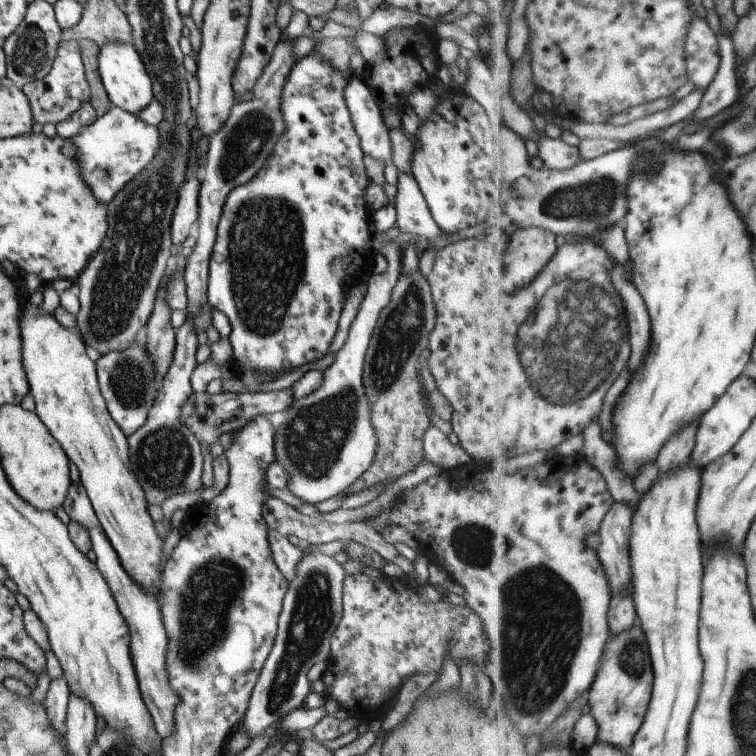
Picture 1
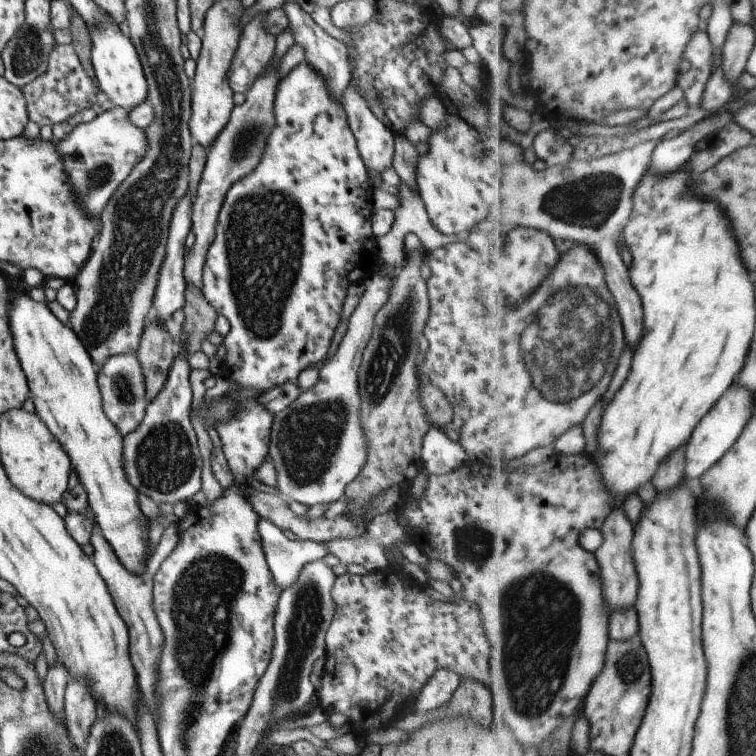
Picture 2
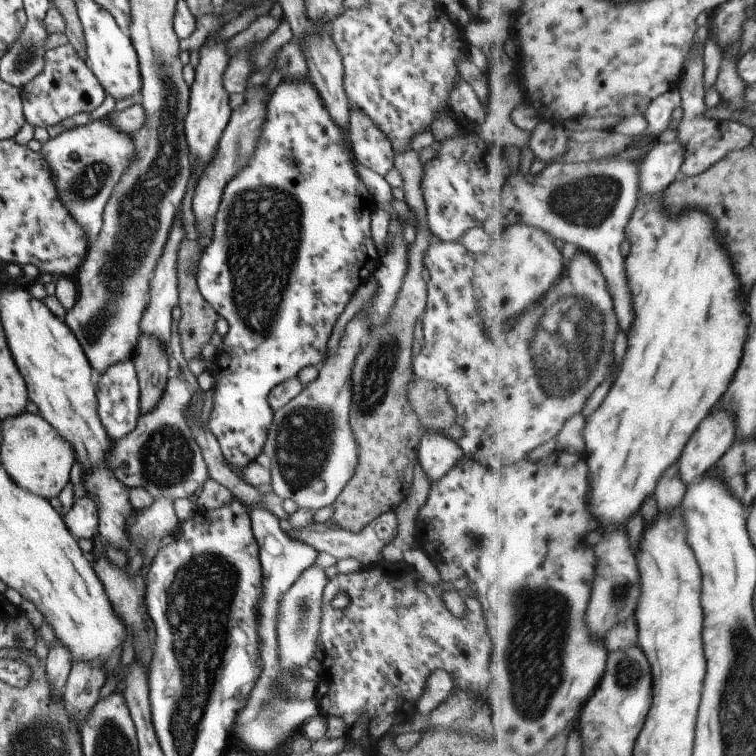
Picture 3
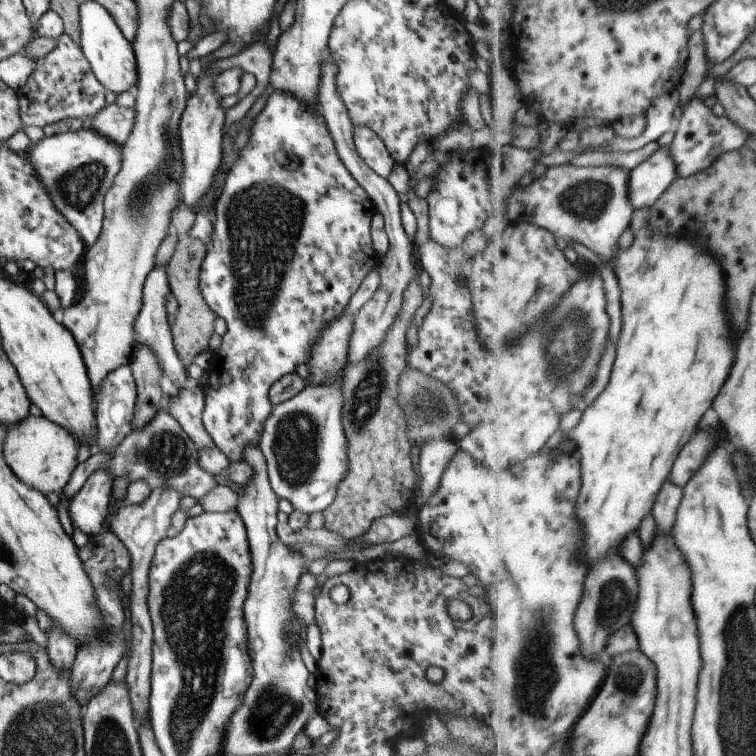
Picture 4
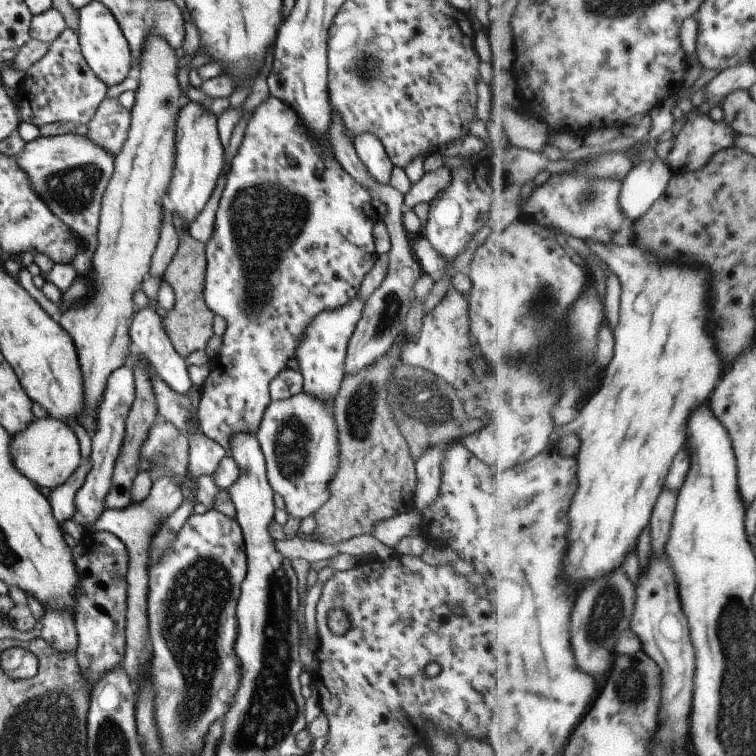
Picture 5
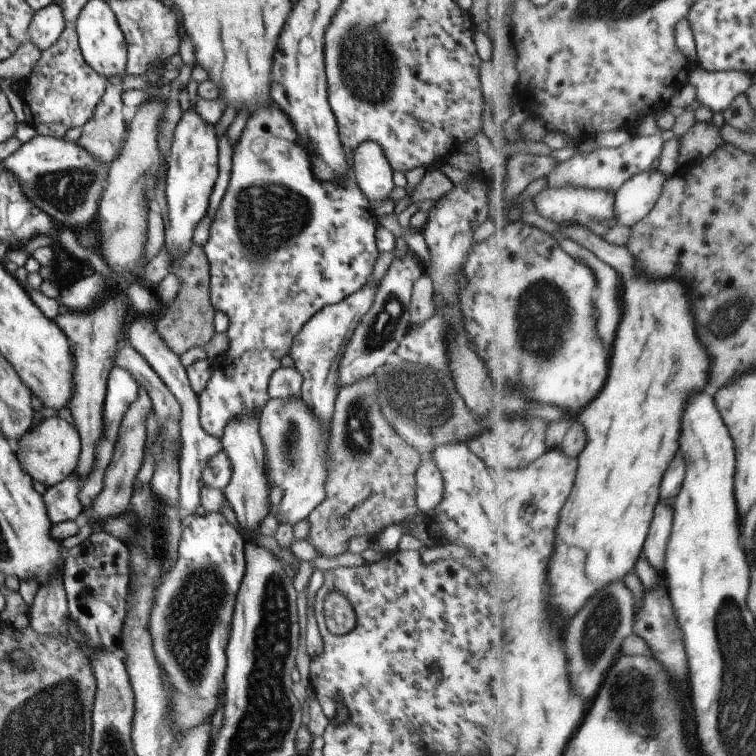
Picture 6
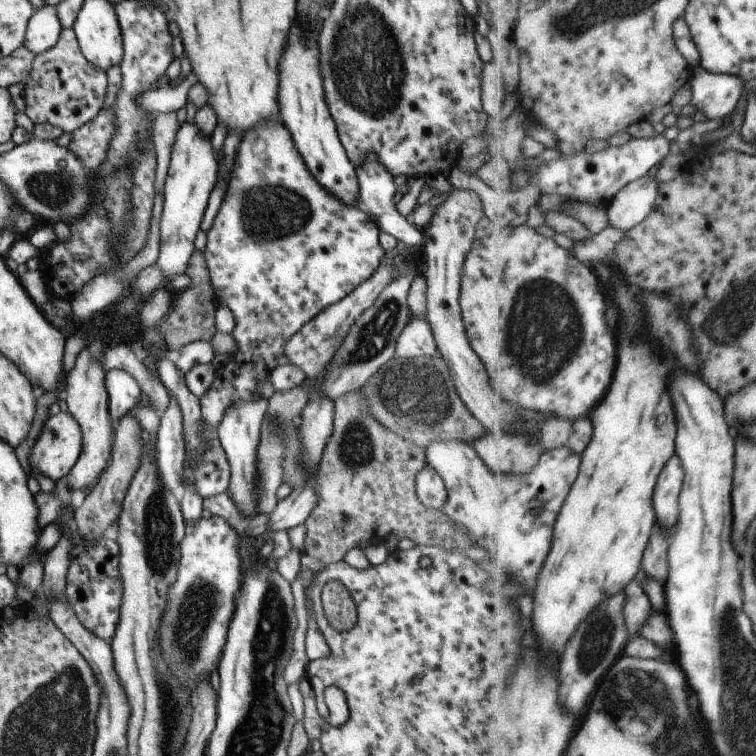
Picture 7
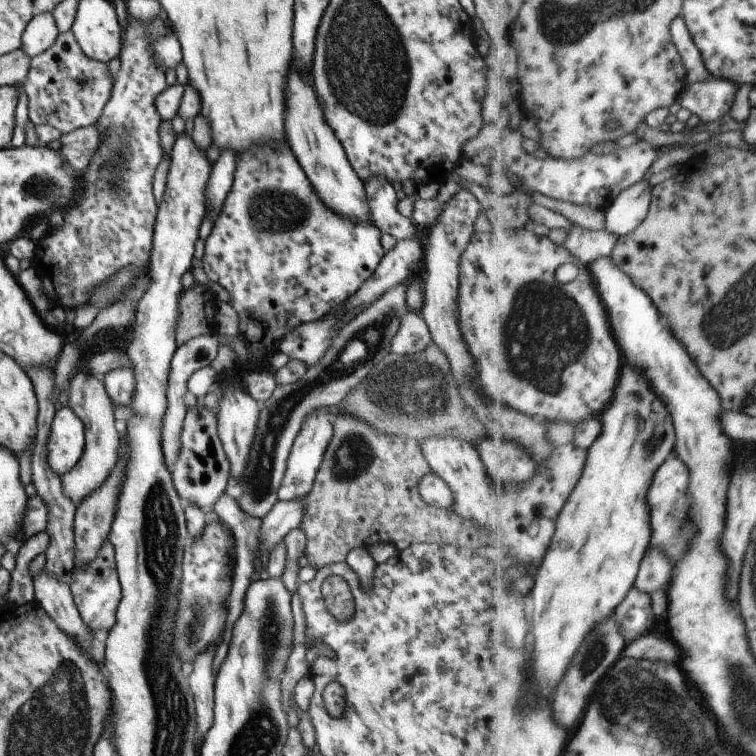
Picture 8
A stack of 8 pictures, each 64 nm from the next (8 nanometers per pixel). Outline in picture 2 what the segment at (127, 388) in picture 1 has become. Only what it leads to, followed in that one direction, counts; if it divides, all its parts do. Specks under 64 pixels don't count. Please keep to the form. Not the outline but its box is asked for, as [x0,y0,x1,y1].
[96,354,150,437]

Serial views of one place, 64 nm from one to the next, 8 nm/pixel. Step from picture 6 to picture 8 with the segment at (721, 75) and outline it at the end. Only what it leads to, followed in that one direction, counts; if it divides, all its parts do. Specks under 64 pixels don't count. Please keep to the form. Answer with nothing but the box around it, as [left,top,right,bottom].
[679,73,739,123]

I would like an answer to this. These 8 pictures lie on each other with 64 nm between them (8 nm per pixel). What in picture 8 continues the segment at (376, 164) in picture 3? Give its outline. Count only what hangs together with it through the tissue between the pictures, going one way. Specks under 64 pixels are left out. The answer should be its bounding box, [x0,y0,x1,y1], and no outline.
[363,176,420,242]

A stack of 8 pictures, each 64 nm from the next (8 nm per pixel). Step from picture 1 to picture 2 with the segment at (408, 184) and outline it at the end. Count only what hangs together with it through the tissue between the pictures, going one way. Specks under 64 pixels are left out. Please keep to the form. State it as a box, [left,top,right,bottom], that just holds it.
[267,182,484,507]

